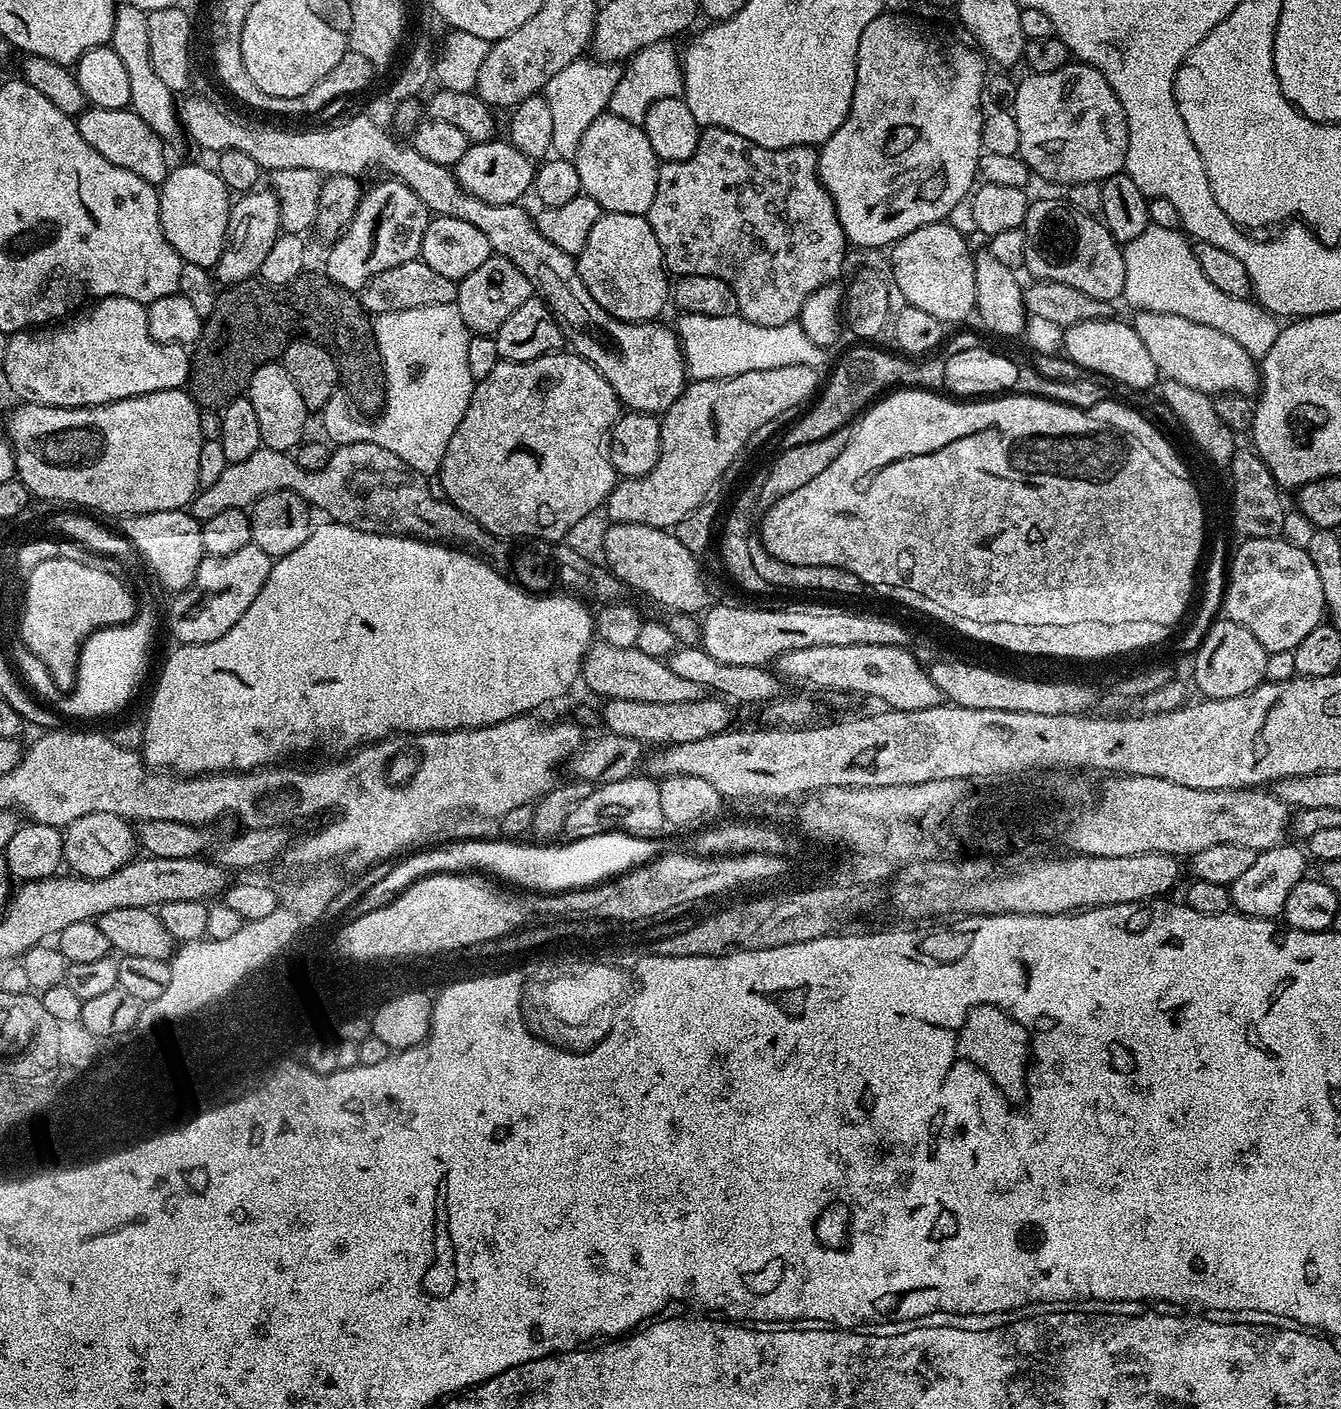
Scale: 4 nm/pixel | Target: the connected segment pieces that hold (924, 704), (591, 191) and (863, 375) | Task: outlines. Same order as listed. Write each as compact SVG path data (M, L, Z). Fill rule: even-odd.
M808 646L806 650L790 650L774 662L781 681L793 680L804 688L821 688L825 694L846 692L873 696L894 712L926 710L942 703L938 686L930 678L928 668L920 664L912 650L894 646Z
M611 114L594 118L578 144L574 163L581 193L594 198L604 212L643 216L650 210L658 190L660 164L641 125Z
M868 346L858 347L862 348L852 348L848 356L841 358L840 365L833 370L829 380L827 377L822 391L807 409L809 412L801 420L793 422L792 429L784 436L782 442L784 448L805 445L834 434L840 427L859 417L869 405L881 399L889 389L916 388L916 366L912 368L916 363L915 359L897 354L895 351L871 352Z

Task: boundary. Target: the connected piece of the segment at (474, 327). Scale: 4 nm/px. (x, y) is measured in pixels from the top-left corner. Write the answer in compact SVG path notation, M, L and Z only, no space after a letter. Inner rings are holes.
M493 254L489 260L482 262L474 274L466 274L464 280L456 285L456 309L462 314L462 322L466 322L469 333L477 336L492 336L522 306L522 302L533 299L532 283L506 258Z

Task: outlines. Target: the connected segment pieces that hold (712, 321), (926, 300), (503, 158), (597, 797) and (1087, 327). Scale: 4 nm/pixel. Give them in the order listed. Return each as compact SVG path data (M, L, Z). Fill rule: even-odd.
M683 313L681 320L674 324L674 331L680 337L680 349L684 351L684 363L692 380L717 380L730 378L738 374L746 374L750 370L774 370L777 366L810 366L823 369L825 349L819 348L810 338L806 338L806 330L802 330L799 322L782 326L758 326L745 320L743 316L727 316L714 318L704 314Z
M941 222L922 226L914 230L914 234L906 234L906 238L897 240L891 245L892 275L890 280L898 284L909 308L926 310L933 318L938 318L941 324L951 326L959 320L976 312L976 295L974 294L974 252L968 249L969 237L960 233L951 222Z
M493 138L481 144L469 143L466 154L462 154L462 158L454 166L454 171L460 187L474 198L482 198L482 202L487 204L514 204L523 201L523 196L529 195L532 180L536 177L534 161L504 138Z
M633 774L625 777L624 780L601 783L593 787L592 793L587 798L582 798L582 802L574 806L574 810L570 810L570 815L564 823L563 839L581 840L603 832L625 832L631 836L659 837L660 831L666 827L659 794L659 783L644 774Z
M1116 319L1087 320L1065 328L1063 355L1073 360L1079 368L1083 368L1085 373L1121 380L1128 388L1148 388L1158 380L1154 358L1150 358L1142 338L1138 338L1135 327L1131 323L1123 324Z

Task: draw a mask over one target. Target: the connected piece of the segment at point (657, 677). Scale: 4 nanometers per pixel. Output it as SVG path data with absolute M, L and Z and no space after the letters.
M593 642L588 647L588 652L584 655L582 680L583 683L588 683L588 688L594 695L610 700L626 698L638 702L694 702L705 699L706 696L706 689L698 686L698 682L689 682L687 678L678 678L678 674L674 674L674 670L670 670L670 666L664 660L650 658L650 654L642 654L642 650L637 648L610 646L603 642Z

